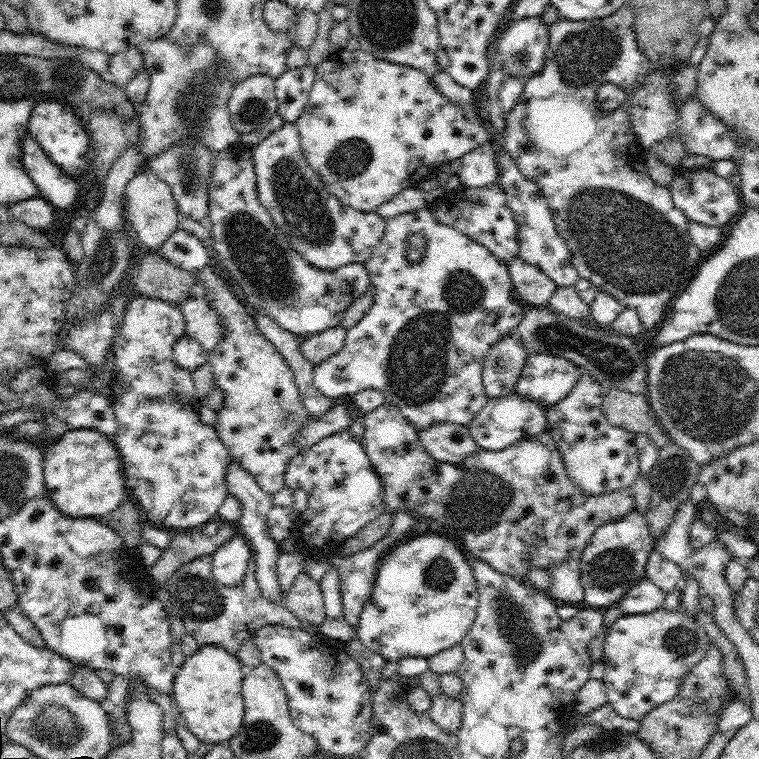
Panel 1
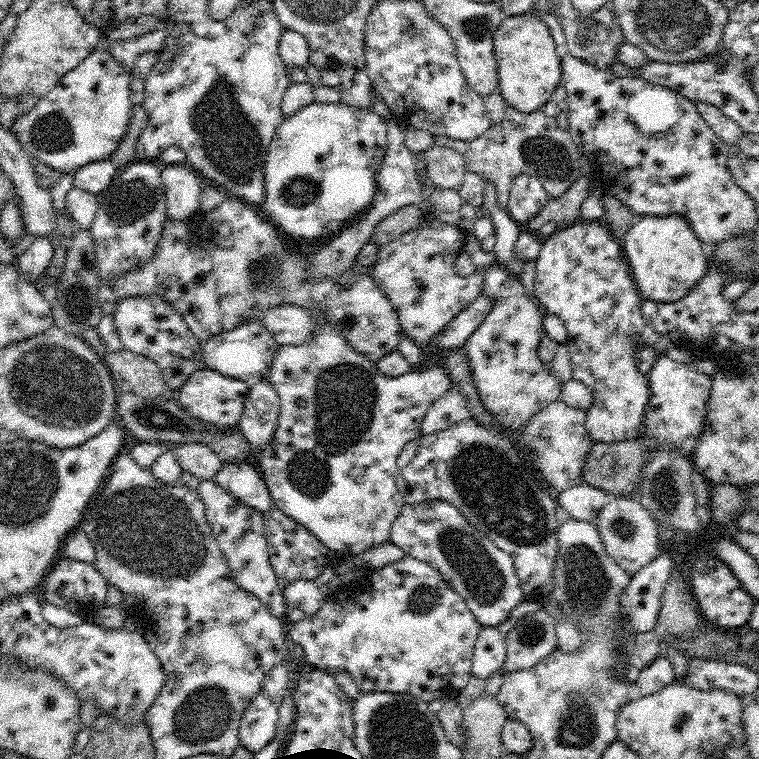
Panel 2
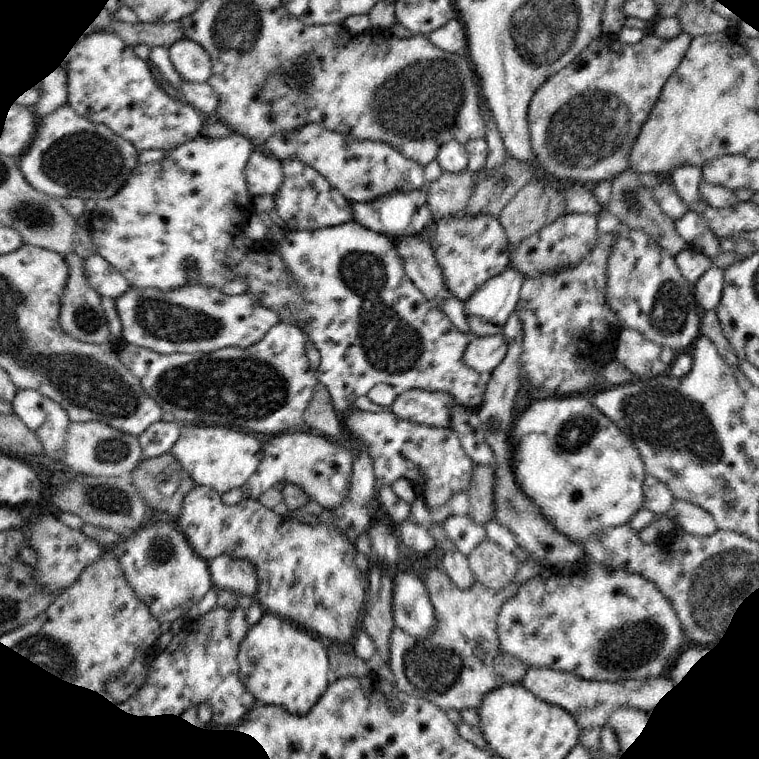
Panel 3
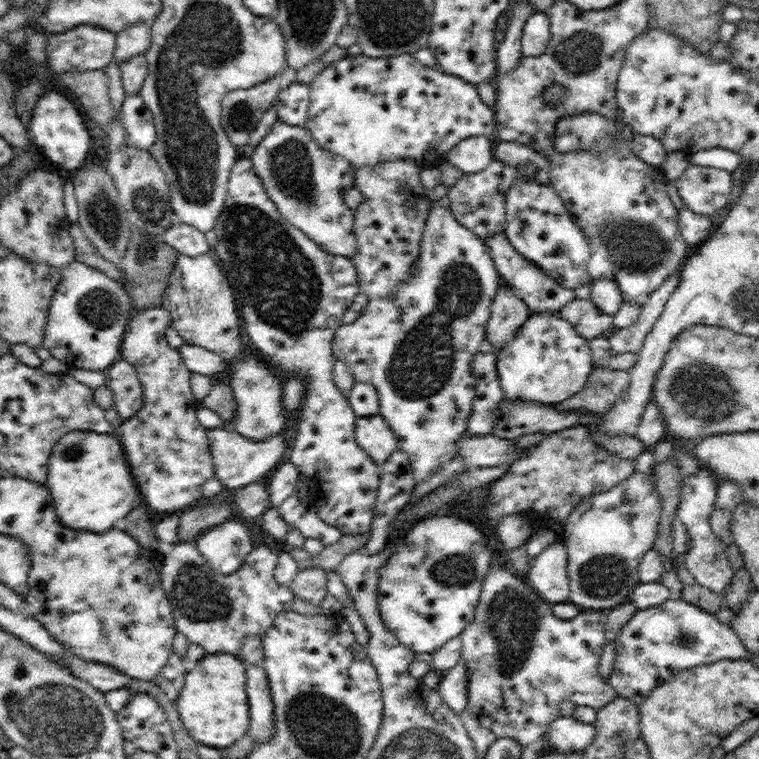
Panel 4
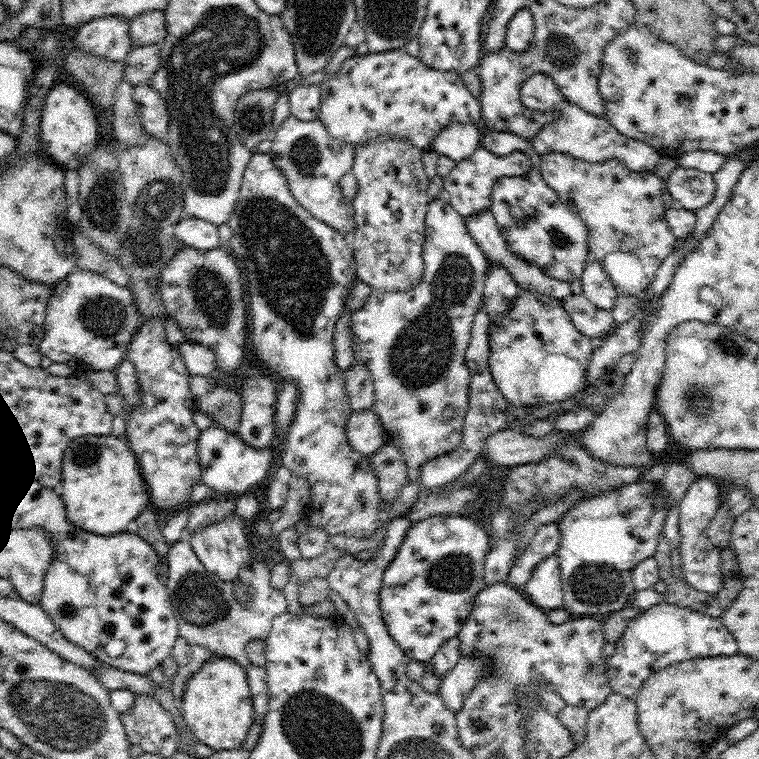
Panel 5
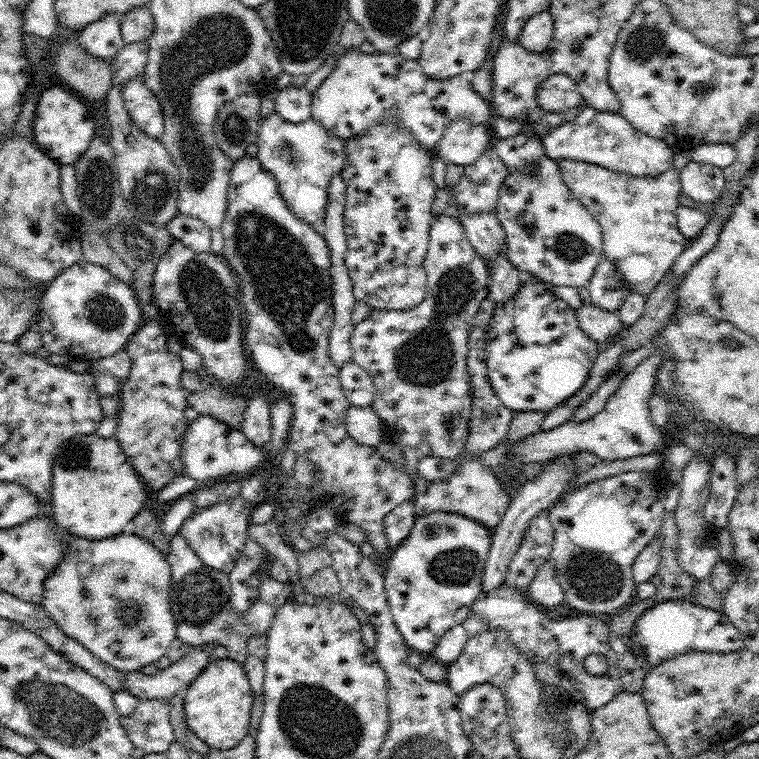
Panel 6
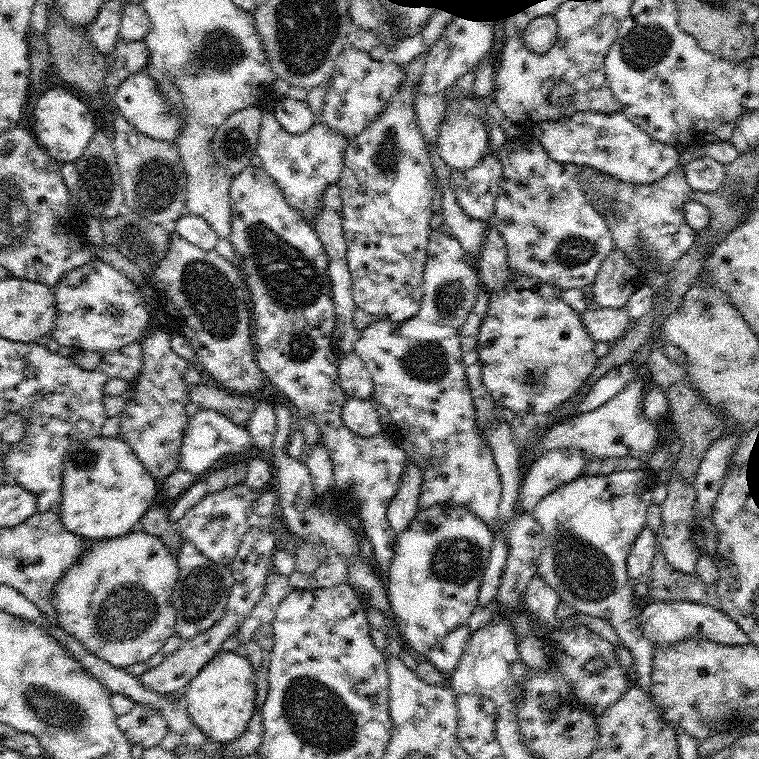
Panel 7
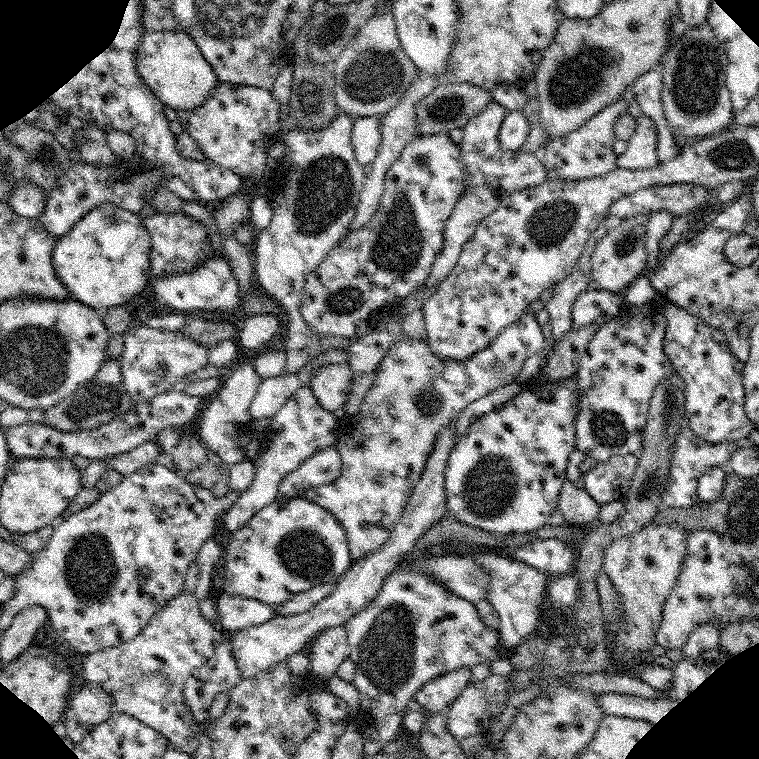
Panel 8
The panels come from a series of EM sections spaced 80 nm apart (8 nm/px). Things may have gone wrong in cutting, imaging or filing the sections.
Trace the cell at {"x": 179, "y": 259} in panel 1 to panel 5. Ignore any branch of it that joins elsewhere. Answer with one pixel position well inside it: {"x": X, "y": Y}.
{"x": 196, "y": 232}

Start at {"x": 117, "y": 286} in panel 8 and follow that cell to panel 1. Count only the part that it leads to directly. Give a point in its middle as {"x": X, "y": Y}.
{"x": 83, "y": 470}

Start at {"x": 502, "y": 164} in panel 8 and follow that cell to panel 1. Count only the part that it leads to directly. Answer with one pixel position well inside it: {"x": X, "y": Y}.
{"x": 324, "y": 231}

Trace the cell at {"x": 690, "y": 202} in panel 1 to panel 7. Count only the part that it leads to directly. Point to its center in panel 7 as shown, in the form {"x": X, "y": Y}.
{"x": 706, "y": 173}

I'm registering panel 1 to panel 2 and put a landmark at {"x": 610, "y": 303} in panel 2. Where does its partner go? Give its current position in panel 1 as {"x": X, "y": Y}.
{"x": 148, "y": 435}

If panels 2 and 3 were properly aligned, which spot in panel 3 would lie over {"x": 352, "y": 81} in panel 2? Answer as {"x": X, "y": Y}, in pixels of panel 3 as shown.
{"x": 635, "y": 553}

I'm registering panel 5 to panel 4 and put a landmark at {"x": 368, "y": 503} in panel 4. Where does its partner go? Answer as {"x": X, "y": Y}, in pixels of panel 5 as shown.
{"x": 362, "y": 510}

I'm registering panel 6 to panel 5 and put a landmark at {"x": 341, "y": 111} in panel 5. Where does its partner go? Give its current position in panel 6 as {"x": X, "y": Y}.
{"x": 333, "y": 114}

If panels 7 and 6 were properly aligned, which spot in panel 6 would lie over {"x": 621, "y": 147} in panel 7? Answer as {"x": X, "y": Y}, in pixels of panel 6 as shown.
{"x": 618, "y": 145}

